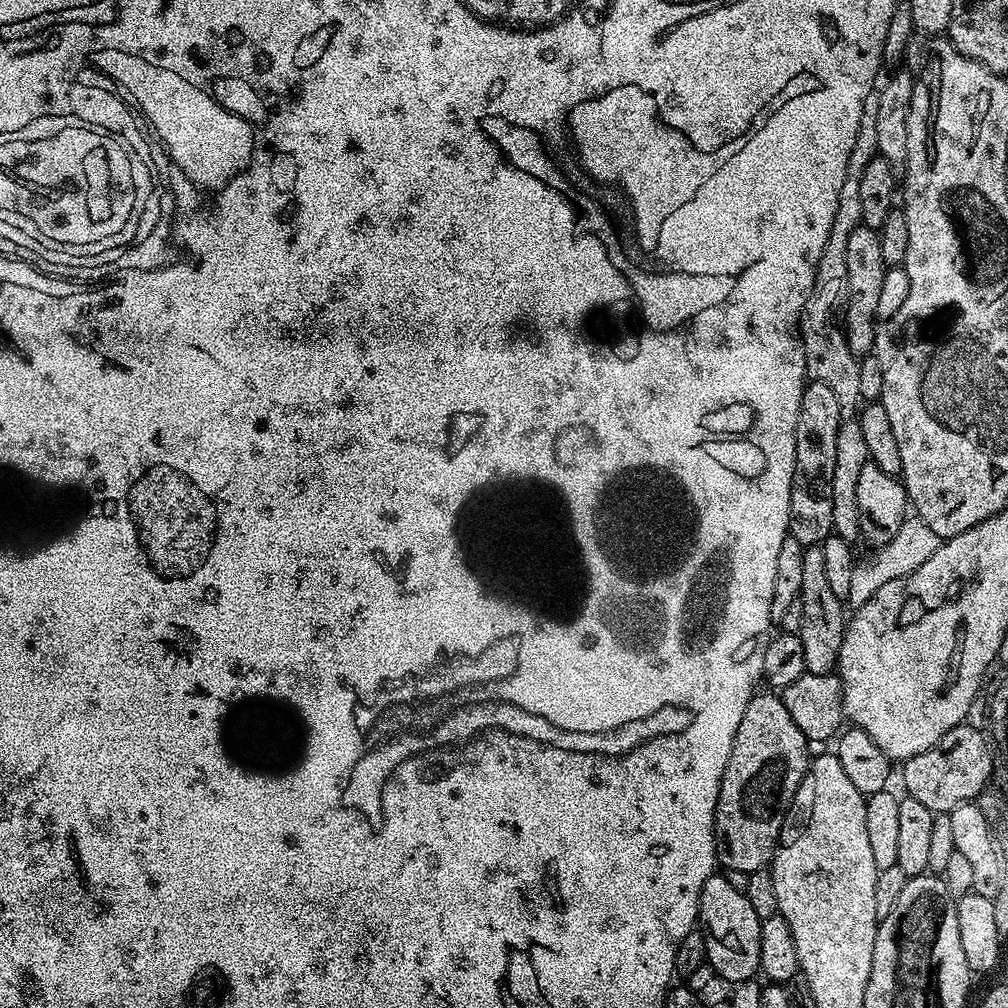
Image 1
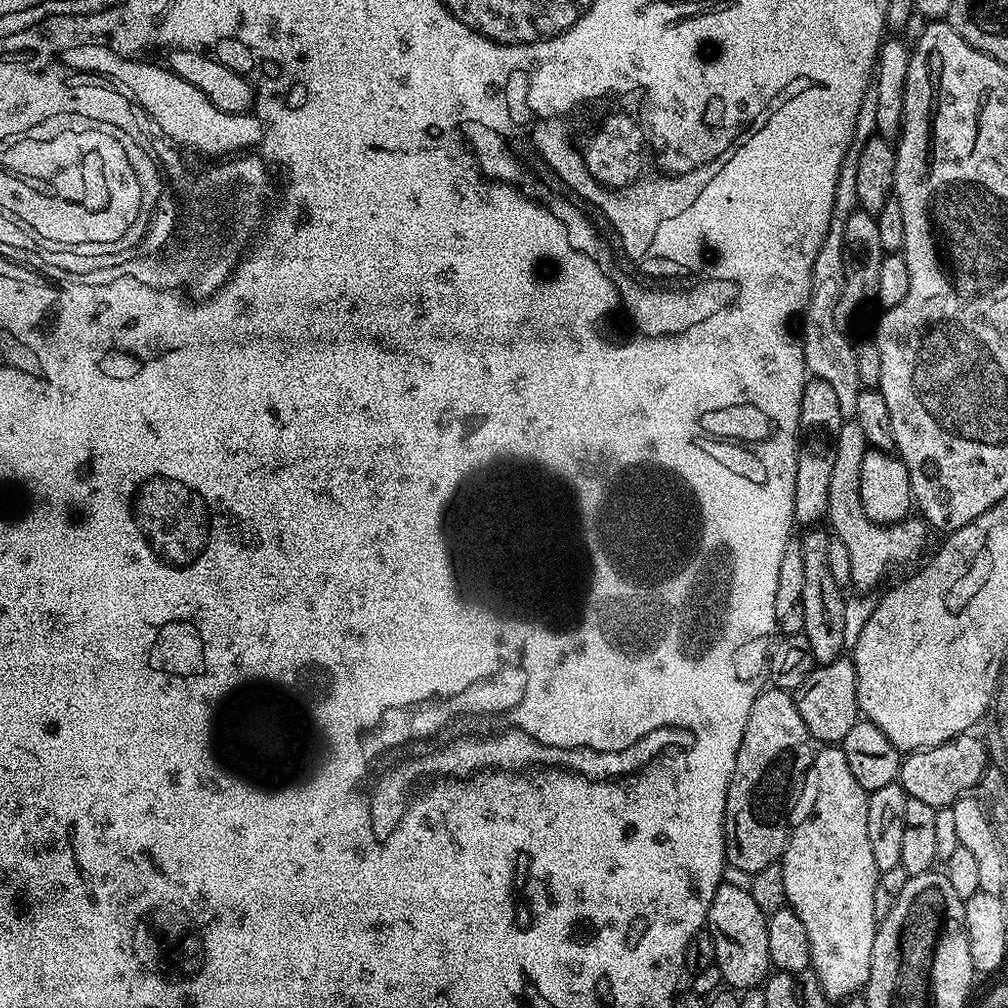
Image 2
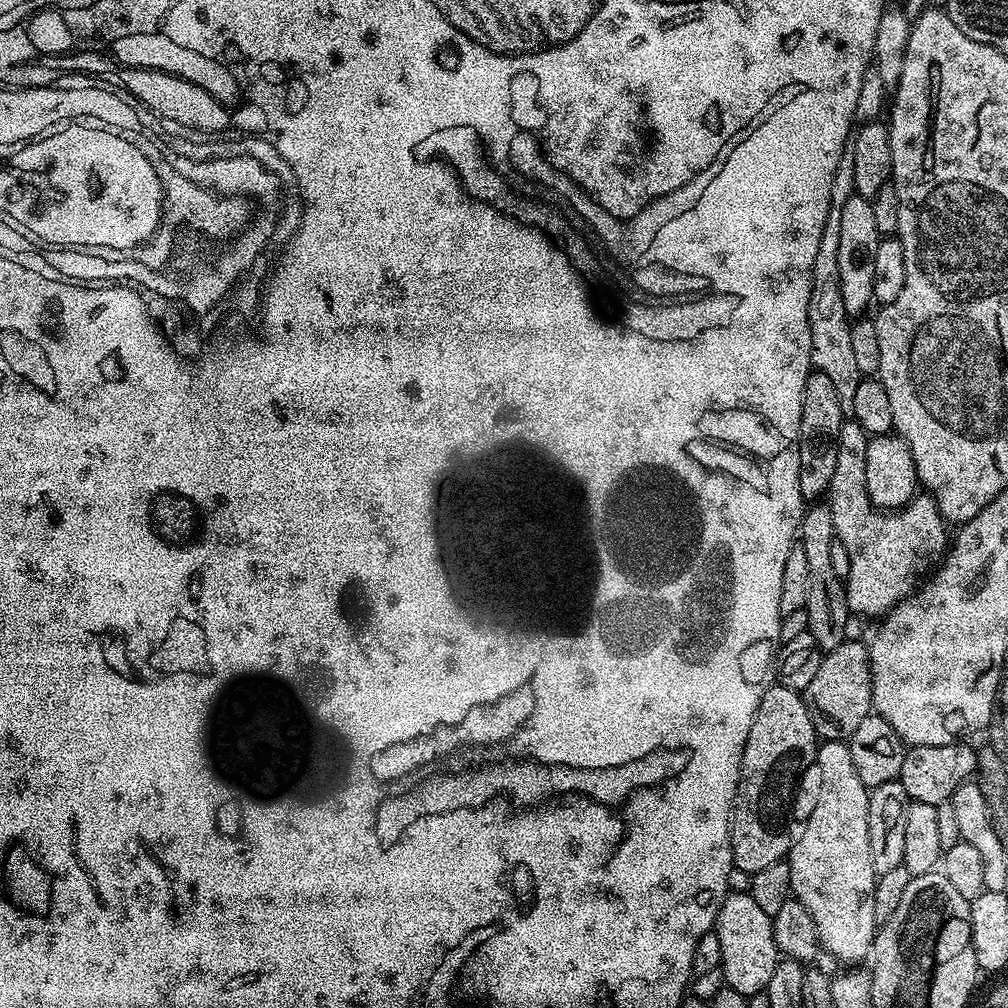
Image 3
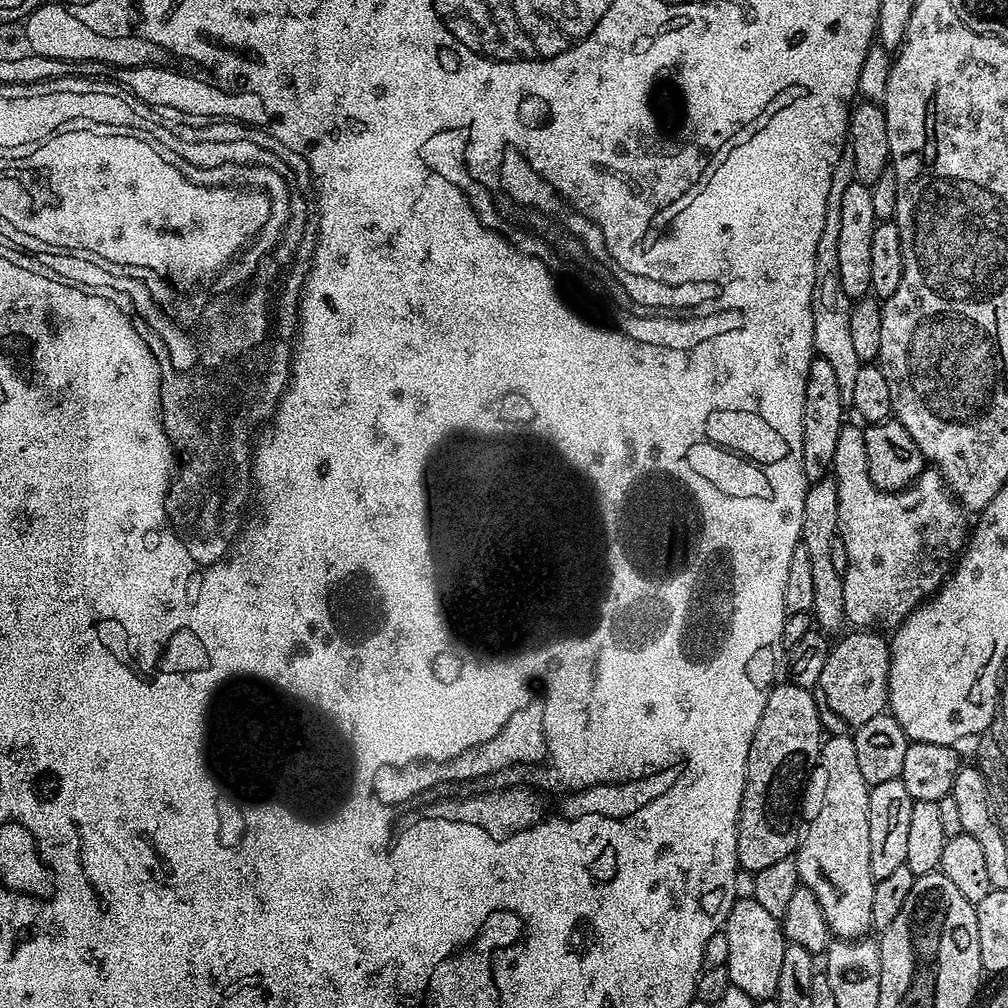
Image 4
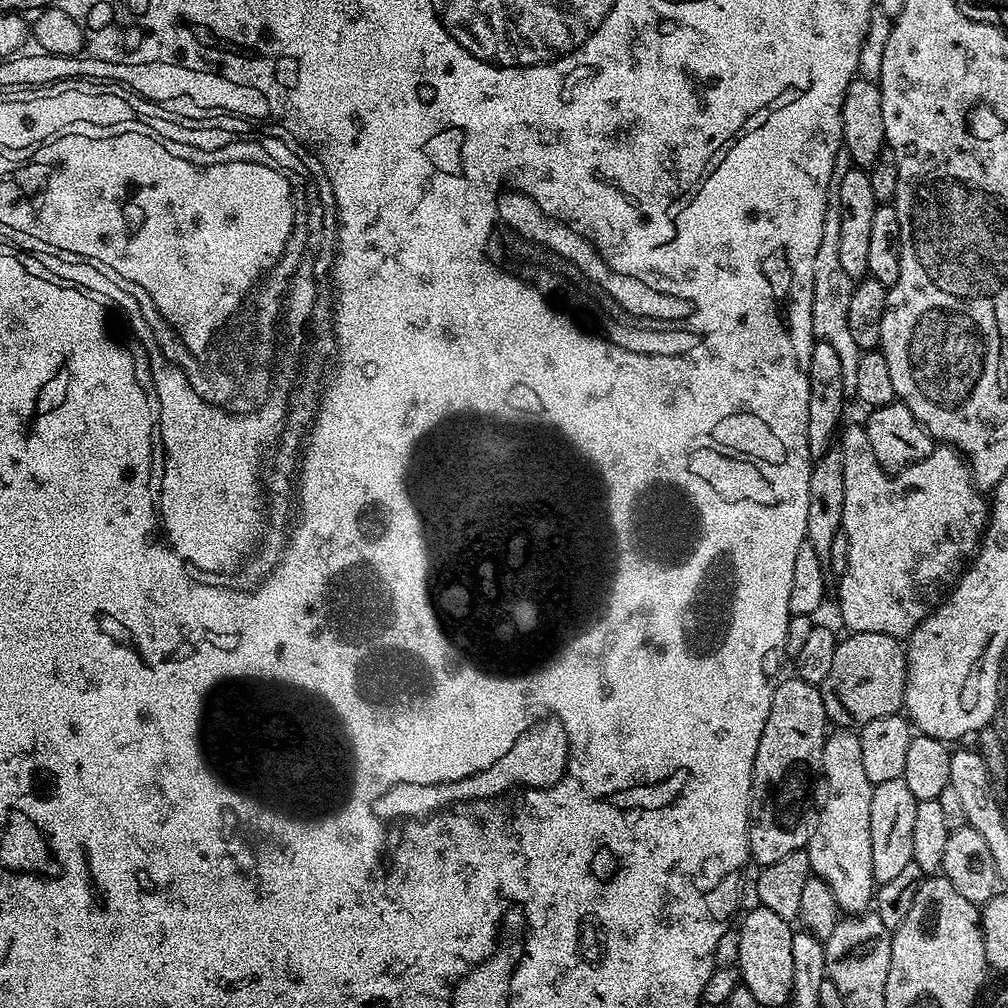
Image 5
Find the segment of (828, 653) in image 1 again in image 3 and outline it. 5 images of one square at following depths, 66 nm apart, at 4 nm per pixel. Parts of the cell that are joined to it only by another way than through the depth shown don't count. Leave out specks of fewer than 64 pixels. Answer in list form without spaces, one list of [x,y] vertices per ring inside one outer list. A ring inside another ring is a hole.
[[[816,502],[805,507],[804,517],[800,523],[798,543],[806,554],[810,569],[810,598],[808,599],[808,632],[818,642],[821,653],[834,650],[842,646],[842,642],[849,639],[848,619],[848,590],[845,581],[838,574],[834,574],[834,565],[830,558],[830,546],[837,543],[834,530],[834,518],[830,514],[827,503]]]

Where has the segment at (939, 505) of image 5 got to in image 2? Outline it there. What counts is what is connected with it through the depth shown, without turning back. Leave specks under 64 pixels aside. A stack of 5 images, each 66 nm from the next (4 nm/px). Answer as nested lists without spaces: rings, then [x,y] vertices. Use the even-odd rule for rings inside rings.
[[[855,418],[845,419],[844,425],[838,430],[836,439],[834,471],[830,473],[830,494],[826,517],[826,524],[831,535],[846,545],[846,551],[850,554],[852,584],[860,588],[876,588],[880,584],[880,579],[891,568],[910,563],[923,550],[924,543],[928,540],[928,532],[930,533],[929,525],[920,518],[909,518],[890,525],[875,524],[870,522],[870,518],[866,518],[866,510],[862,510],[860,479],[862,478],[862,458],[868,453],[869,447],[862,426],[858,426]]]

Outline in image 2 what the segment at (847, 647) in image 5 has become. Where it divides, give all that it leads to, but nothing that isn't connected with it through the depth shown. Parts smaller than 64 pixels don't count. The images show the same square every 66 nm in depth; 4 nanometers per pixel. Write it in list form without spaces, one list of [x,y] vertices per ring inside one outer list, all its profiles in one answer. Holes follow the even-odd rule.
[[[841,658],[813,668],[806,682],[794,689],[794,695],[798,714],[802,714],[802,722],[806,722],[806,730],[812,735],[813,741],[821,745],[839,745],[846,738],[846,734],[850,734],[850,726],[854,726],[861,719],[856,665],[851,659]]]

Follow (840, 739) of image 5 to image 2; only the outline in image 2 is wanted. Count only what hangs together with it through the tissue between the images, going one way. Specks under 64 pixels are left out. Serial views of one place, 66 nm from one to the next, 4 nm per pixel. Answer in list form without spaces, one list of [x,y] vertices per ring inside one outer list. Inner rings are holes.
[[[824,746],[815,753],[811,775],[816,775],[816,801],[812,813],[791,829],[788,844],[779,861],[782,882],[786,884],[786,904],[793,908],[806,926],[806,938],[810,938],[810,967],[820,979],[824,995],[832,1002],[843,1002],[855,997],[870,978],[870,954],[874,950],[874,938],[878,921],[874,914],[874,886],[877,871],[874,853],[870,851],[870,834],[866,831],[866,810],[869,793],[854,778],[843,747]]]

